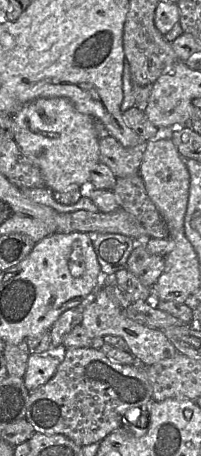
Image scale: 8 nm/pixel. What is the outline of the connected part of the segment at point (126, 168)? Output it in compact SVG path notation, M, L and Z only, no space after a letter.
M110 135L99 140L99 162L107 165L117 178L139 174L143 153L143 145L124 147Z

